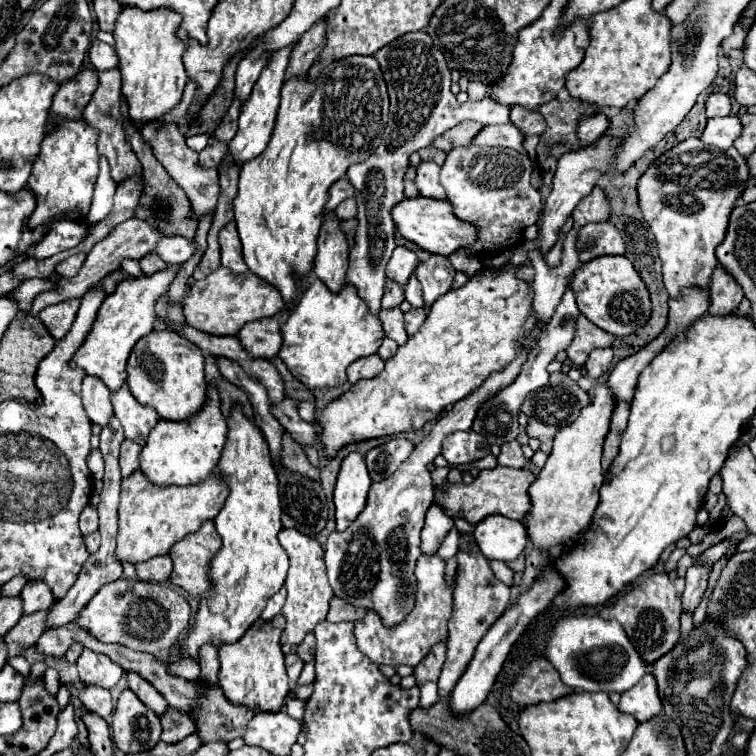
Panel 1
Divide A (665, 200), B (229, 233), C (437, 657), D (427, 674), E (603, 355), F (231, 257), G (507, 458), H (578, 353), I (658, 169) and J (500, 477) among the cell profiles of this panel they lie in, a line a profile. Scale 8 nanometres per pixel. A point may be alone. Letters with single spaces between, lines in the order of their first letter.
A I
B F
C D
E
G
H
J

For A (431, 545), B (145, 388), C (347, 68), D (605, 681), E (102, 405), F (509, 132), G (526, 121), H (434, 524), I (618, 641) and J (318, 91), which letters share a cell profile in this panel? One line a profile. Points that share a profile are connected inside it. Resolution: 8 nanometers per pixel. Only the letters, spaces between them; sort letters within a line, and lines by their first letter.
A H
B
C J
D I
E
F
G

